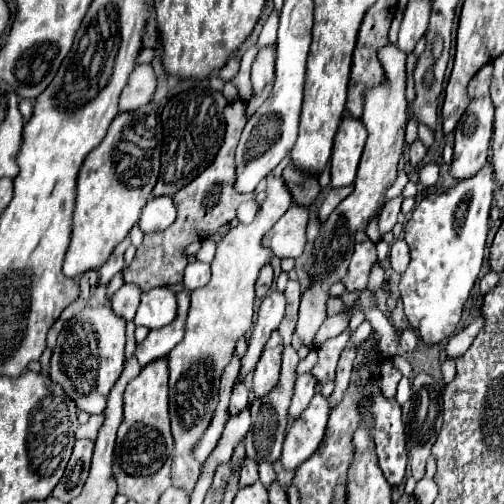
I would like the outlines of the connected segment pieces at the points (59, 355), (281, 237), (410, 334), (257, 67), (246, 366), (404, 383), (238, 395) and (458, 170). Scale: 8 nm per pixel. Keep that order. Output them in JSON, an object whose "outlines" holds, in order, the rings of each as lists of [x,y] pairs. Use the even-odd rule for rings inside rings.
{"outlines":[[[[108,304],[96,308],[86,306],[78,316],[64,324],[58,336],[50,360],[52,382],[60,384],[80,410],[88,414],[102,414],[106,408],[106,398],[122,374],[124,342],[126,320],[122,316],[114,314]]],[[[290,206],[286,214],[272,226],[272,230],[264,236],[262,244],[272,250],[280,260],[298,258],[306,246],[306,224],[308,224],[308,208]]],[[[404,330],[400,334],[400,348],[402,348],[402,352],[412,352],[416,348],[416,344],[418,344],[418,336],[416,336],[414,330]]],[[[274,44],[270,46],[260,46],[254,64],[252,64],[252,86],[254,86],[254,96],[262,92],[262,88],[272,82],[274,78]]],[[[272,290],[260,304],[258,308],[258,318],[256,318],[256,324],[254,324],[254,332],[248,340],[248,350],[242,358],[242,368],[240,368],[240,374],[238,374],[238,382],[244,380],[246,374],[254,372],[254,366],[258,364],[258,358],[264,350],[264,344],[266,340],[270,338],[270,334],[274,330],[278,330],[280,322],[282,322],[282,316],[284,316],[284,306],[286,306],[286,300],[284,300],[284,294]]],[[[406,377],[403,378],[397,386],[395,395],[395,399],[400,405],[405,404],[412,396],[411,384],[408,379],[405,379]]],[[[238,384],[232,392],[232,398],[230,398],[230,414],[236,416],[240,410],[244,410],[246,404],[248,404],[248,390],[244,384]]],[[[486,64],[472,80],[470,80],[470,86],[468,86],[468,92],[472,96],[472,102],[470,106],[466,108],[464,116],[460,118],[454,134],[456,134],[456,140],[454,140],[454,160],[450,164],[450,176],[454,180],[466,180],[470,176],[474,176],[484,164],[486,164],[486,158],[488,158],[488,148],[490,148],[490,136],[492,136],[492,118],[494,118],[494,106],[492,106],[492,100],[490,100],[490,78],[492,78],[492,64]]]]}

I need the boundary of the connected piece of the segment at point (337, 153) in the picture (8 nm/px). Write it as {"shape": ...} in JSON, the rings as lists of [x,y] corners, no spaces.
{"shape":[[[344,118],[338,126],[334,148],[332,148],[332,160],[330,160],[330,172],[332,172],[332,186],[350,186],[356,178],[356,168],[364,150],[366,142],[366,128],[360,118]]]}

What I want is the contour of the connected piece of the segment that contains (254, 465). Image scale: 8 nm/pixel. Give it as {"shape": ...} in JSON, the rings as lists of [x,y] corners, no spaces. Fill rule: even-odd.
{"shape":[[[246,458],[242,470],[240,470],[240,484],[242,486],[250,486],[258,480],[258,462],[254,462],[252,458]]]}

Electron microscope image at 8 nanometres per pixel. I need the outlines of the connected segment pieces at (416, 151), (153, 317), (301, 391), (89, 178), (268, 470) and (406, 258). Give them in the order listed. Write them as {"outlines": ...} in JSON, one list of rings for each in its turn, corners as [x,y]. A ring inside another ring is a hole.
{"outlines":[[[[416,140],[416,142],[410,146],[410,164],[412,164],[414,168],[418,168],[420,162],[422,162],[422,158],[424,158],[424,154],[426,154],[424,144],[422,144],[420,140]]],[[[172,286],[152,288],[142,294],[140,308],[136,312],[134,324],[146,328],[164,328],[168,326],[178,314],[178,300]]],[[[302,374],[296,378],[294,384],[294,394],[292,394],[292,402],[288,408],[288,416],[290,418],[300,418],[300,414],[306,410],[308,402],[312,400],[312,396],[316,394],[316,380],[312,374]]],[[[150,102],[134,112],[118,114],[102,144],[84,160],[78,176],[72,242],[64,256],[64,274],[68,278],[98,270],[110,258],[112,250],[140,220],[144,204],[152,198],[158,172],[158,106]]],[[[262,462],[262,464],[260,464],[260,482],[262,482],[264,486],[270,486],[270,484],[274,482],[274,478],[276,478],[276,472],[274,472],[272,464],[270,464],[270,462]]],[[[398,238],[392,246],[390,246],[390,264],[392,264],[392,268],[396,270],[396,272],[404,272],[406,270],[406,266],[408,266],[408,262],[410,262],[410,254],[408,254],[410,250],[408,250],[408,246],[406,246],[406,242],[402,240],[402,238]]]]}

